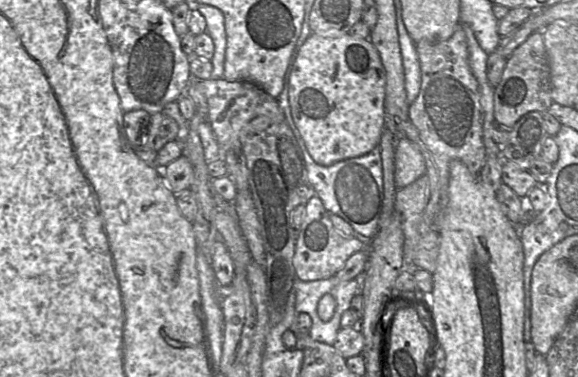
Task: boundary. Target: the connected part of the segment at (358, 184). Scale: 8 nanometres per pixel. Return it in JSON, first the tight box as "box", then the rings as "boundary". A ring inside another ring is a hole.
{"box":[277,51,384,240],"boundary":[[[293,51],[285,72],[283,90],[277,98],[277,101],[303,154],[308,179],[316,195],[321,199],[325,209],[329,213],[341,217],[349,223],[357,233],[371,238],[372,240],[379,230],[379,220],[384,201],[384,182],[380,145],[363,156],[342,160],[330,166],[319,165],[312,159],[299,130],[293,122],[289,104],[289,78],[296,57],[297,51]]]}

